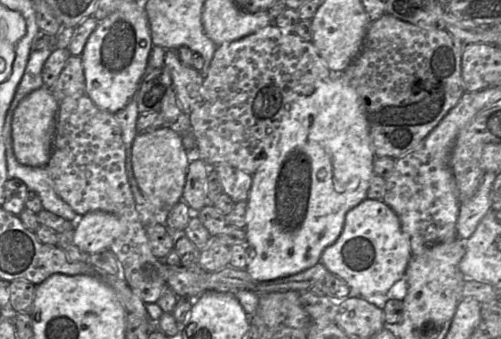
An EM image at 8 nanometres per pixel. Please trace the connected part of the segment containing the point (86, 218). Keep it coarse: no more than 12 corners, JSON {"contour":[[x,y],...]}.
{"contour":[[93,211],[75,223],[83,252],[109,250],[121,234],[115,215]]}

